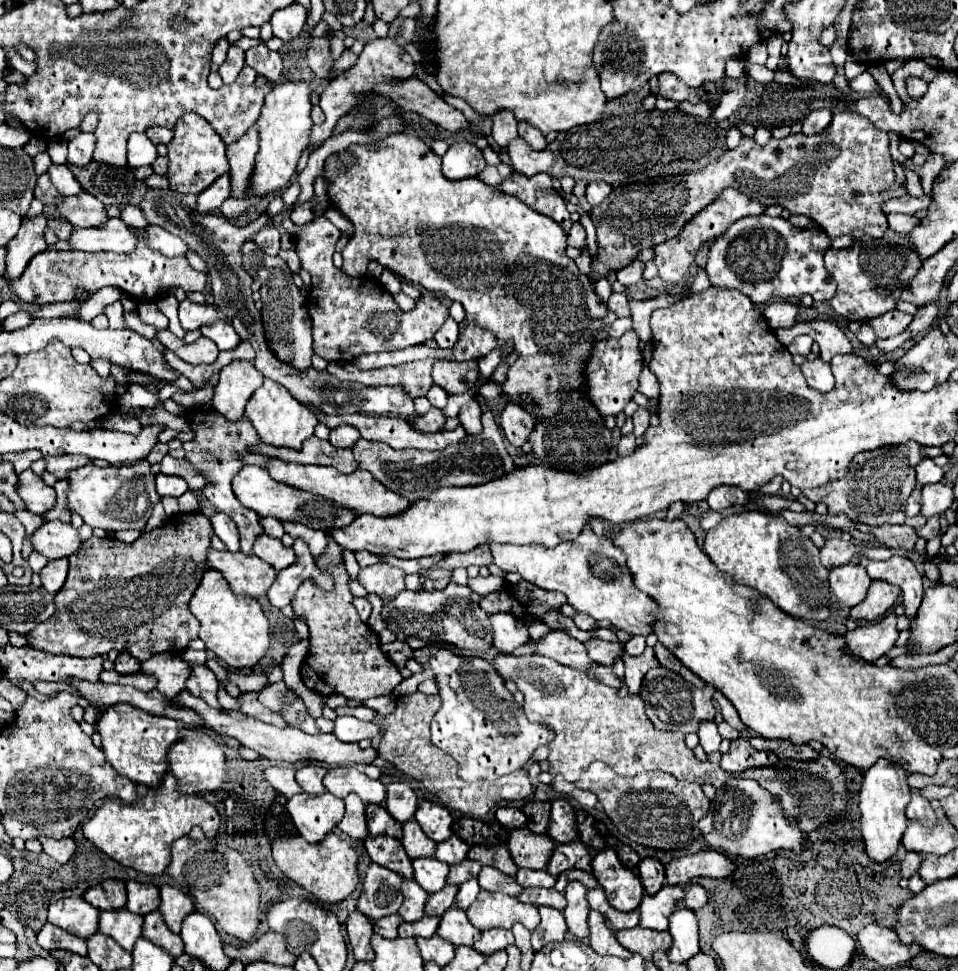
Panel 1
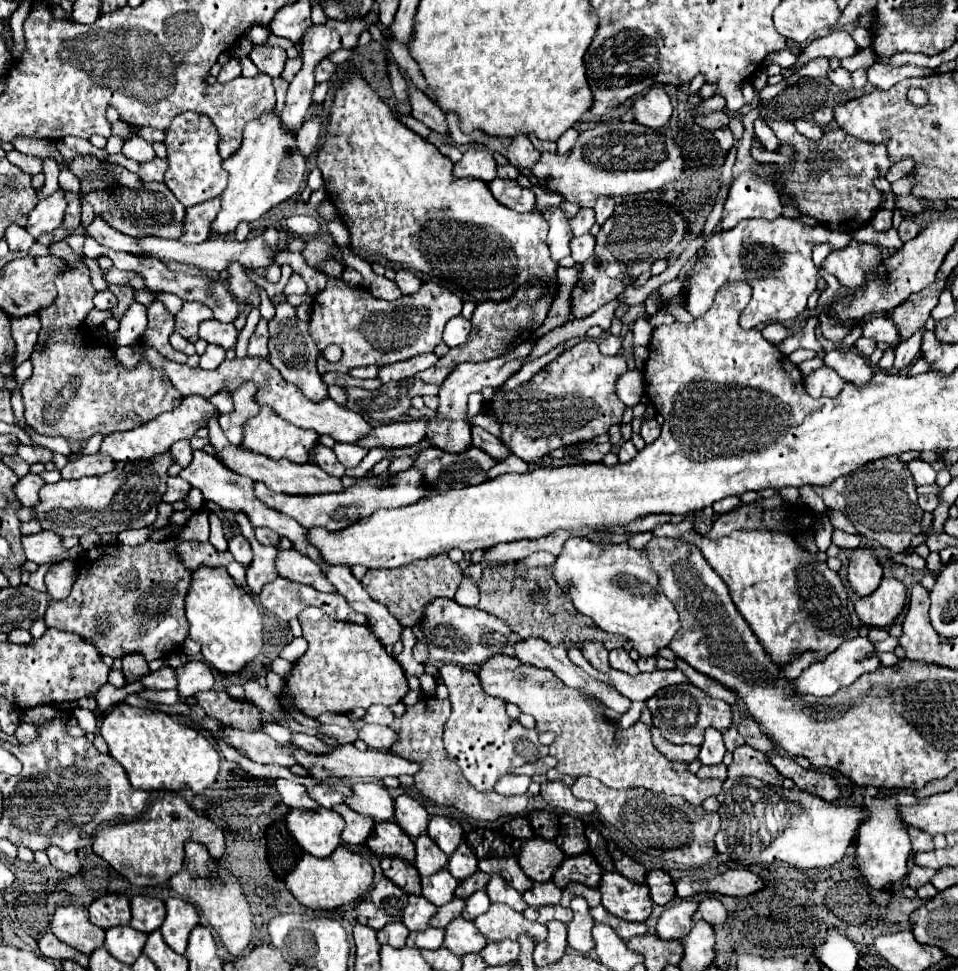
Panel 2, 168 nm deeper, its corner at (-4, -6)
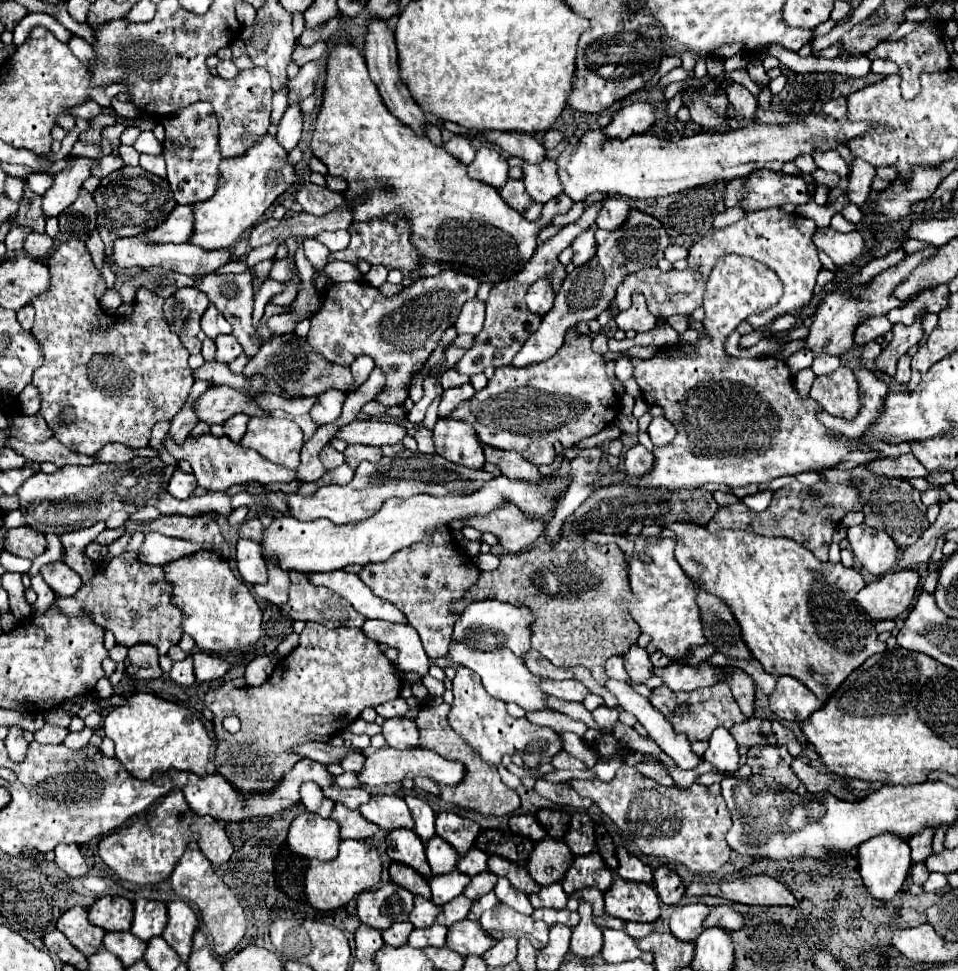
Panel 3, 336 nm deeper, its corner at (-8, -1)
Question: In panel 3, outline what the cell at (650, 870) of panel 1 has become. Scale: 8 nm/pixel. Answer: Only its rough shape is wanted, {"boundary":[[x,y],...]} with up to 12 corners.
{"boundary":[[669,867],[653,873],[653,887],[665,905],[677,905],[685,885]]}

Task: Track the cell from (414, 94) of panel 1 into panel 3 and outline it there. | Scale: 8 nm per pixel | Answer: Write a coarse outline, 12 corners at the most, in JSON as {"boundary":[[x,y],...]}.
{"boundary":[[487,131],[505,153],[541,163],[547,151],[527,133]]}

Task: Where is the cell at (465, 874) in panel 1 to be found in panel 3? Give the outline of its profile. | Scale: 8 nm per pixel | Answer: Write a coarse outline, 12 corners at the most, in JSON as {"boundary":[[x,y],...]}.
{"boundary":[[483,871],[471,877],[463,895],[477,901],[497,883],[497,875]]}

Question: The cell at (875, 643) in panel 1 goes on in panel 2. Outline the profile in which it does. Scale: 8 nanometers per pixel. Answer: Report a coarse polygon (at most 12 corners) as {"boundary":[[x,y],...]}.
{"boundary":[[857,636],[797,680],[801,694],[831,696],[881,666]]}

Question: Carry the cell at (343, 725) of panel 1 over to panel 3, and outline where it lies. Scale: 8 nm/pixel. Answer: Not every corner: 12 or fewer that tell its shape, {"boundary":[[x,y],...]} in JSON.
{"boundary":[[391,717],[383,737],[393,749],[419,747],[415,719]]}

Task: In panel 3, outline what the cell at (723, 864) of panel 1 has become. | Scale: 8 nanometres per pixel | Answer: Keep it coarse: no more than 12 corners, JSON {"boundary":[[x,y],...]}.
{"boundary":[[767,875],[691,883],[687,895],[743,905],[797,907],[793,893]]}

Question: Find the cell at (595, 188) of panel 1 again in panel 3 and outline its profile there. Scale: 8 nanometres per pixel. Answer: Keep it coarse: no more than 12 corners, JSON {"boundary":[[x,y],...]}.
{"boundary":[[607,197],[597,227],[617,231],[629,217],[629,203]]}

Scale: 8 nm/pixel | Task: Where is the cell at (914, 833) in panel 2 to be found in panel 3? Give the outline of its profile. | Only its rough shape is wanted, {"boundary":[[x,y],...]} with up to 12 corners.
{"boundary":[[925,829],[909,839],[913,863],[931,855],[933,831]]}

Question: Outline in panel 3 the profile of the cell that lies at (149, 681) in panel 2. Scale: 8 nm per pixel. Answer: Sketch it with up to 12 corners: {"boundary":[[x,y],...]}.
{"boundary":[[193,657],[173,663],[171,679],[179,685],[193,685]]}

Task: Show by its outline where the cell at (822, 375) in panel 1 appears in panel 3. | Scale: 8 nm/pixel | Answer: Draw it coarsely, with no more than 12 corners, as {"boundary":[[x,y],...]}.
{"boundary":[[847,367],[817,377],[809,397],[829,415],[853,421],[861,409]]}

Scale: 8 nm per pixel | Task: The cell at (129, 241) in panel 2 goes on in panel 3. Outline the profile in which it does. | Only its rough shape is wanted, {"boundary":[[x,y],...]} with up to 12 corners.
{"boundary":[[141,237],[115,241],[115,265],[163,267],[185,275],[213,273],[229,249],[191,243],[151,245]]}

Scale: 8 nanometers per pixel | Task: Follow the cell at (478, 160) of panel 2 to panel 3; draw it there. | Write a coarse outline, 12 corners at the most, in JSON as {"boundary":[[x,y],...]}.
{"boundary":[[481,147],[469,175],[495,189],[507,179],[507,157]]}

